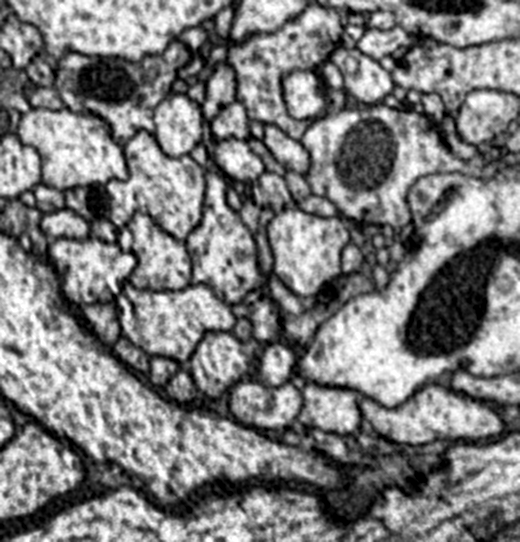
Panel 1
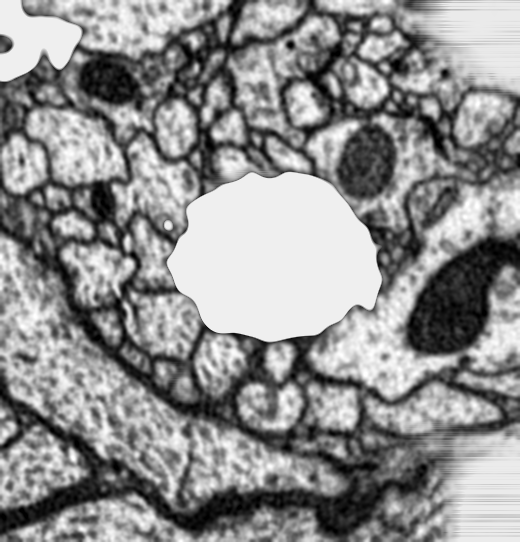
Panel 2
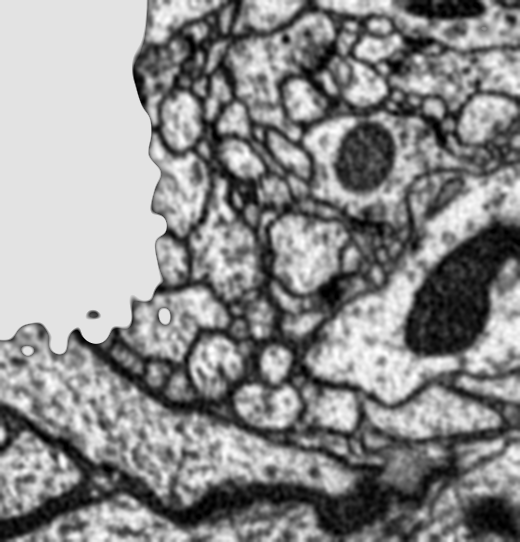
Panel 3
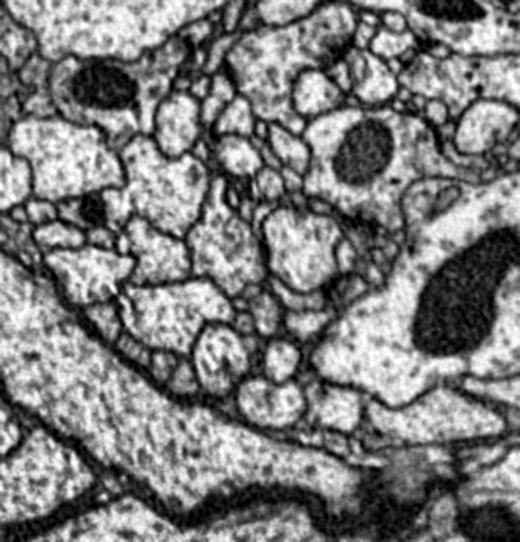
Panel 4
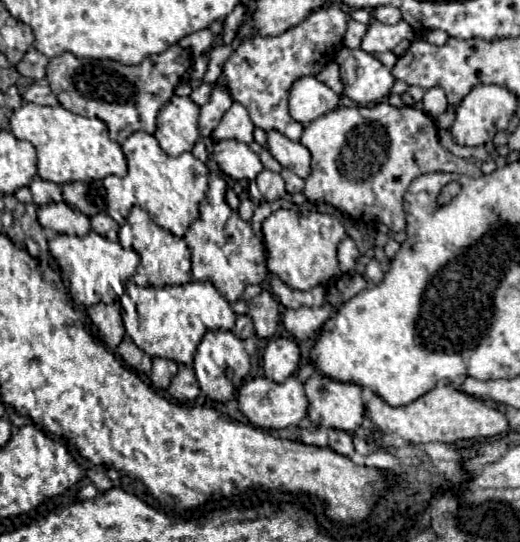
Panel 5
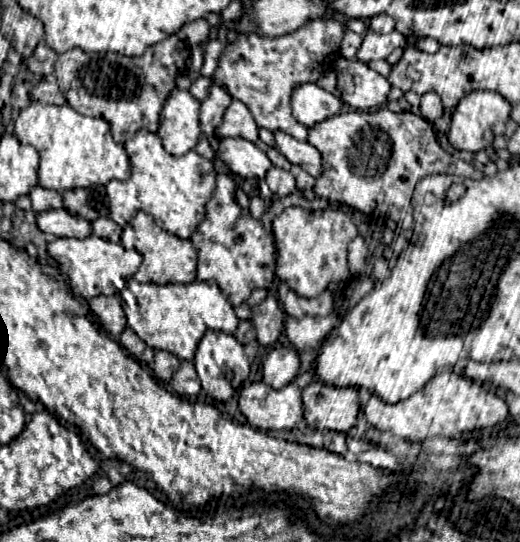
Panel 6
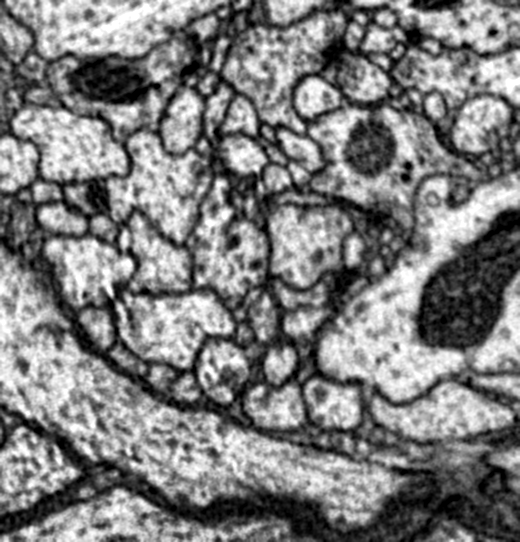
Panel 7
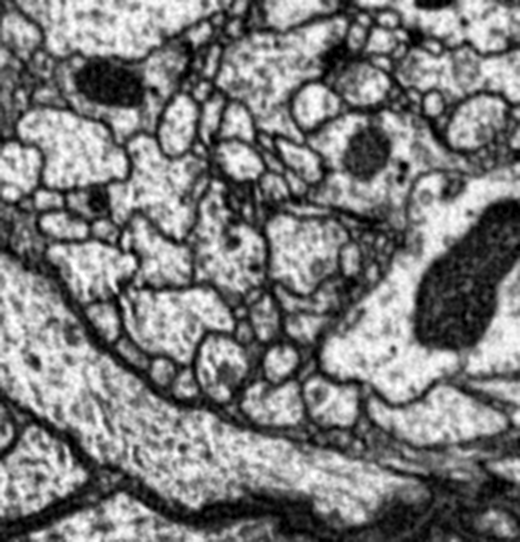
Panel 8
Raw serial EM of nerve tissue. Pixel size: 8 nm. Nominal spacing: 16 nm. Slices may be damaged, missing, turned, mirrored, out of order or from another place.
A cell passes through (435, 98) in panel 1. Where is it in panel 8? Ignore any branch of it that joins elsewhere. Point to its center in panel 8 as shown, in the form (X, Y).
(433, 105)

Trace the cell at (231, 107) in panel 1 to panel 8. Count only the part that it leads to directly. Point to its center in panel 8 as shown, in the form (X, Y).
(237, 123)

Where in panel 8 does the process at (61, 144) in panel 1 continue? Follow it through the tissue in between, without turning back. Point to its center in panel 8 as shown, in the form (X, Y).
(79, 153)

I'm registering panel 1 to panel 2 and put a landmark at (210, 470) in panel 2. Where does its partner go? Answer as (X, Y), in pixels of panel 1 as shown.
(200, 459)

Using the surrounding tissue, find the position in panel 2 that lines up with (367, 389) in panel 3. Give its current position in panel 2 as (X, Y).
(370, 384)

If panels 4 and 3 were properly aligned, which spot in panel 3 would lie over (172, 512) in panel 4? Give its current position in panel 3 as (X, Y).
(171, 509)

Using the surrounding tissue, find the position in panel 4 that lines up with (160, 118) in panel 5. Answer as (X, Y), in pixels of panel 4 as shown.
(160, 117)

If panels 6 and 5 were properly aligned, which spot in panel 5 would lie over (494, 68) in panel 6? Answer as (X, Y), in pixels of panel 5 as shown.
(502, 63)

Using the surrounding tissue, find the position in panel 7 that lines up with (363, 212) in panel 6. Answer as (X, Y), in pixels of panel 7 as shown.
(361, 209)

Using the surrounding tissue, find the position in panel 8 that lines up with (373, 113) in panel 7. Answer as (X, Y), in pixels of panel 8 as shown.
(372, 116)

